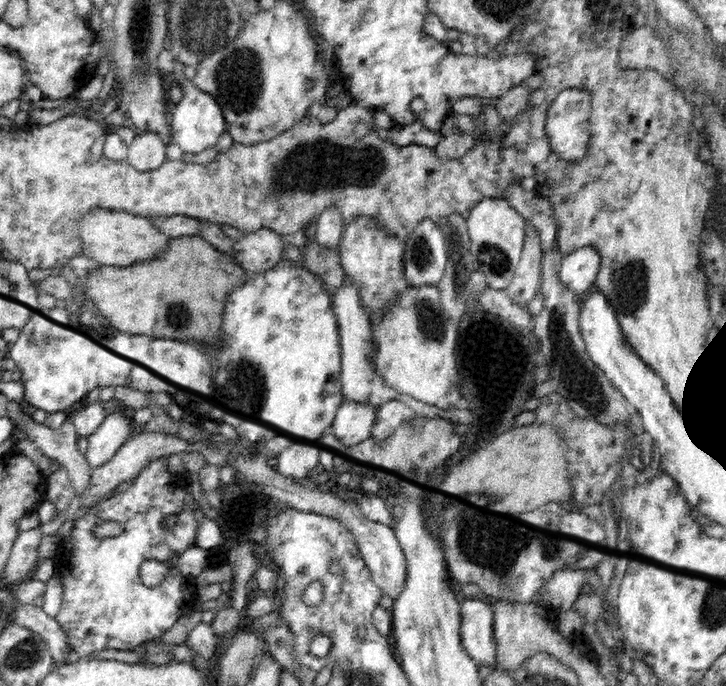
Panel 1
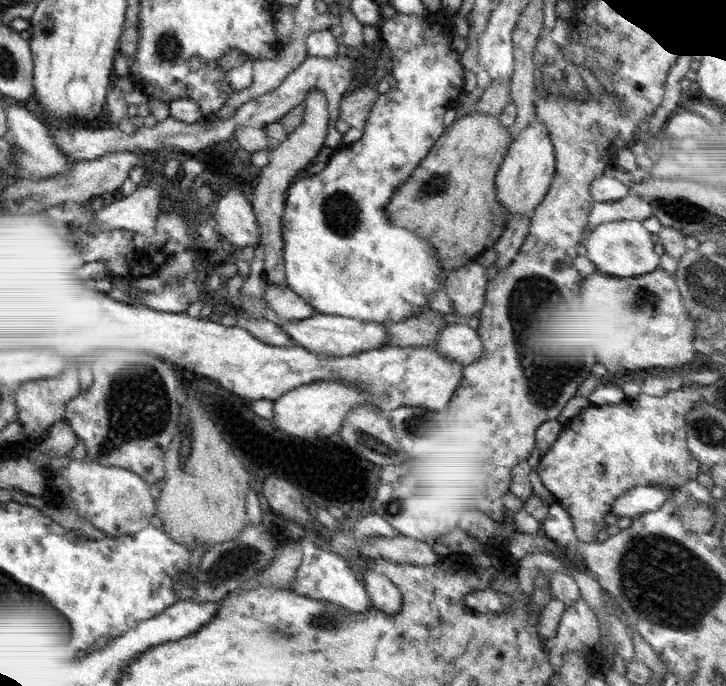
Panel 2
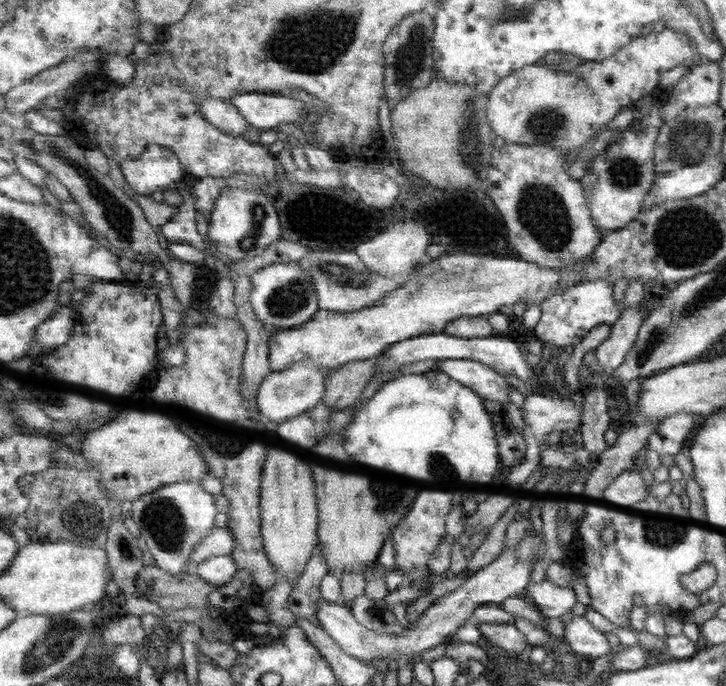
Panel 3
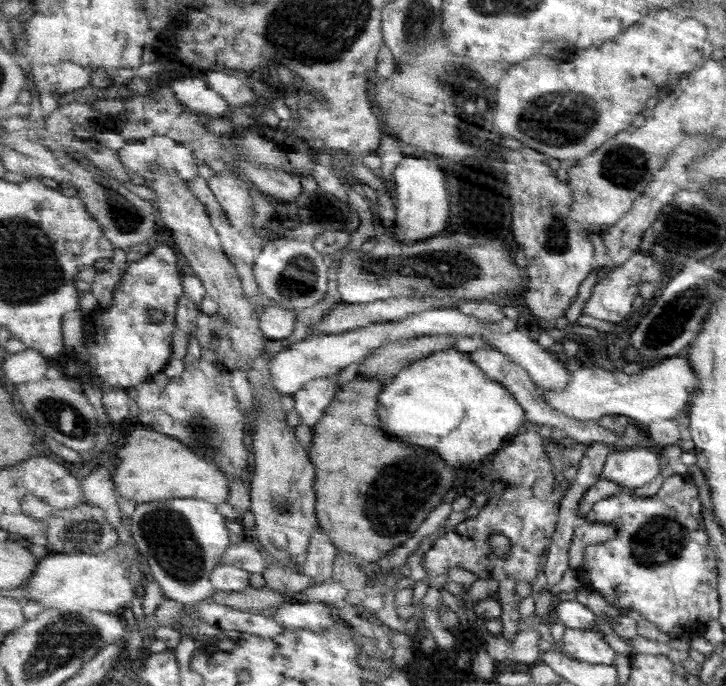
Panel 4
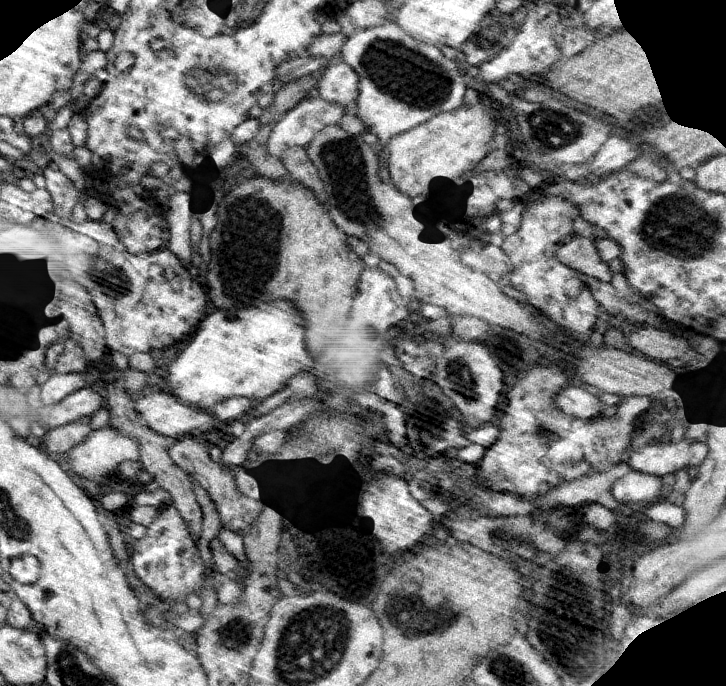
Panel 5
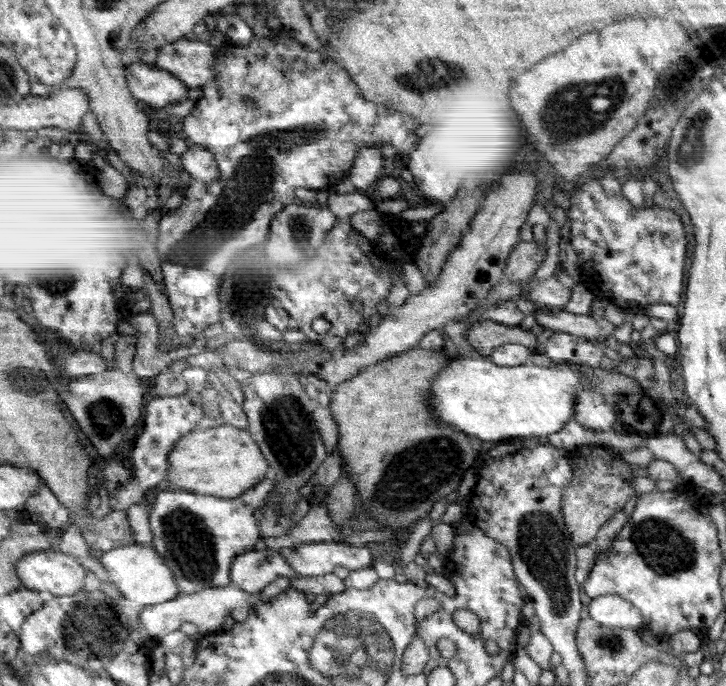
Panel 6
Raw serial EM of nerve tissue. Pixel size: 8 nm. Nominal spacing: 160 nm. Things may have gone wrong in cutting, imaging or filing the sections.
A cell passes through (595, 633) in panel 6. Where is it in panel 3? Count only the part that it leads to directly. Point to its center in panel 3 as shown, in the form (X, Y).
(584, 638)

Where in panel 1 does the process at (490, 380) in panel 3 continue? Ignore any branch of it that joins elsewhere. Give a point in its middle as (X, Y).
(352, 423)

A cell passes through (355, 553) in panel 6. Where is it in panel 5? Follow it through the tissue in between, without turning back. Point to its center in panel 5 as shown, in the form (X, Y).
(301, 123)

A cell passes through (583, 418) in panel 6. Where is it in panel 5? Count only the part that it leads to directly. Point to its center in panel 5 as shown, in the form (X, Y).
(161, 413)

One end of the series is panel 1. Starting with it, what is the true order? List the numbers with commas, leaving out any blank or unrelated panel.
1, 2, 3, 4, 5, 6

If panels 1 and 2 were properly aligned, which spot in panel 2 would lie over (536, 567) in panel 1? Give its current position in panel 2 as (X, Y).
(90, 436)

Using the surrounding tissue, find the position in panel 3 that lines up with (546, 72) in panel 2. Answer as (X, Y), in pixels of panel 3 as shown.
(308, 658)

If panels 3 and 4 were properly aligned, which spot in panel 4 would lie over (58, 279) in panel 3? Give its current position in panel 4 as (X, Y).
(60, 268)

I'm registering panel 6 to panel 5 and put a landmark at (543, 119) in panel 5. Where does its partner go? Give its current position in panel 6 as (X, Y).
(91, 435)

